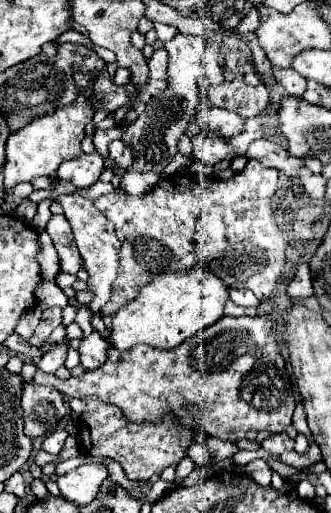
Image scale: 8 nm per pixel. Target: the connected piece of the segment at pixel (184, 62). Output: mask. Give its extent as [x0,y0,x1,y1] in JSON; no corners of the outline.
[120,34,204,172]

